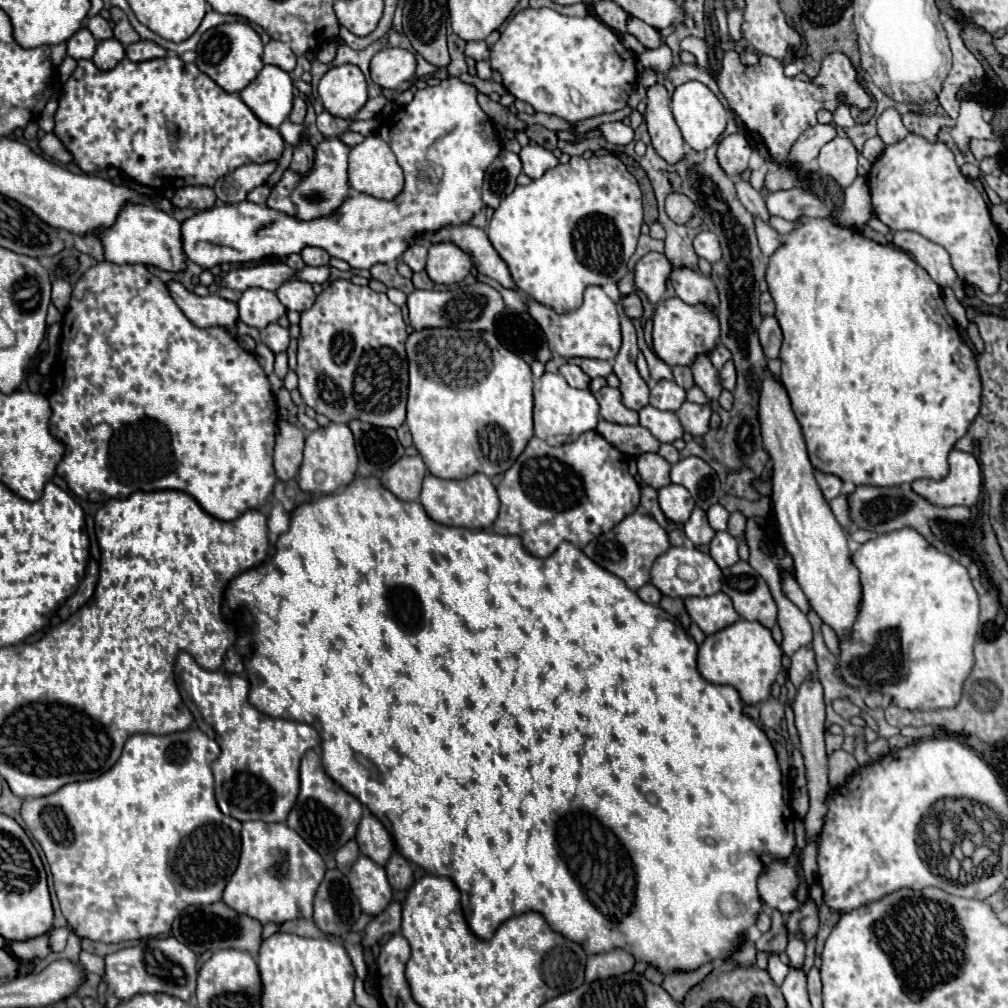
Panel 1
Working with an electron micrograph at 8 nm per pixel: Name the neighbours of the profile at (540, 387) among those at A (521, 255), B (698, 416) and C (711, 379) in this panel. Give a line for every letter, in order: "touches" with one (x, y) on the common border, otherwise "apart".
A: apart
B: apart
C: apart

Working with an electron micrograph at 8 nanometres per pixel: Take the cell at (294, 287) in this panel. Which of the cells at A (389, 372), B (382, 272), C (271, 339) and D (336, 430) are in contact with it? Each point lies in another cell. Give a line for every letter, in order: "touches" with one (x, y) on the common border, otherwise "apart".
A: touches (310, 305)
B: apart
C: apart
D: apart

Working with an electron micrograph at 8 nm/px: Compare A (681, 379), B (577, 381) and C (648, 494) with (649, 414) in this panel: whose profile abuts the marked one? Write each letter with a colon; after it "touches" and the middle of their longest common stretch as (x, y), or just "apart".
A: apart
B: apart
C: apart

